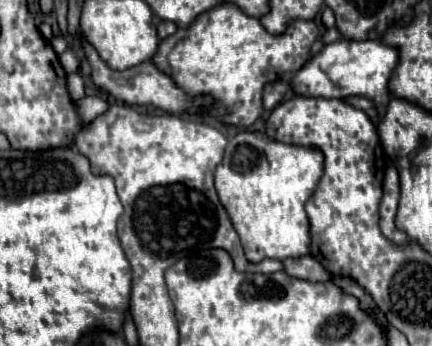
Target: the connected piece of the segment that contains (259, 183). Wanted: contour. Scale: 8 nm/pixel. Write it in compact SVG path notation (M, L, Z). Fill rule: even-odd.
M239 132L229 140L225 156L215 170L215 190L241 238L249 262L259 262L263 258L287 260L309 254L309 220L303 206L323 175L323 162L323 154L315 148L277 142L261 132Z

